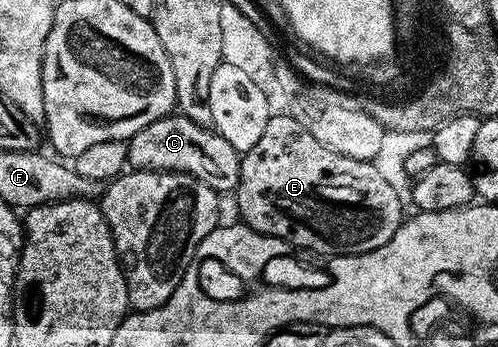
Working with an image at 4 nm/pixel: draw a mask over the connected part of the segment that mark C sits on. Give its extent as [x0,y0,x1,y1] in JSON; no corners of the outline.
[126,113,240,193]

